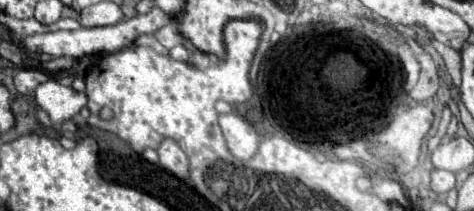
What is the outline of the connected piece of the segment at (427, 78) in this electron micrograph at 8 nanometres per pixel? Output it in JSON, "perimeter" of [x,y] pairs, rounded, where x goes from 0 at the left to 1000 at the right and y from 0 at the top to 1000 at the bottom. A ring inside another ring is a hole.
{"perimeter":[[[903,251],[882,261],[886,289],[886,374],[878,412],[865,431],[865,460],[873,479],[907,479],[924,422],[924,346],[911,270]]]}

